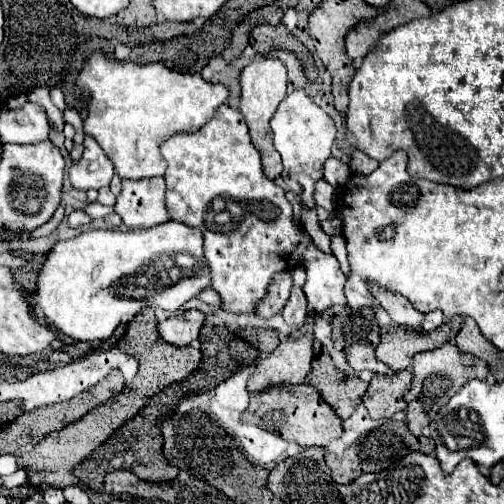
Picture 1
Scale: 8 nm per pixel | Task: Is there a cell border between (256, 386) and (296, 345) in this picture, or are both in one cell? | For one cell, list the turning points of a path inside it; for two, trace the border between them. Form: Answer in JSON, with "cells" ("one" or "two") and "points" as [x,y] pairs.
{"cells":"one","points":[[276,366]]}

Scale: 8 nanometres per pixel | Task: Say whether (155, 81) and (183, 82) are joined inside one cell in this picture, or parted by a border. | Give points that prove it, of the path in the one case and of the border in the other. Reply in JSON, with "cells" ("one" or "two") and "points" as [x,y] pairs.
{"cells":"one","points":[[168,82]]}

